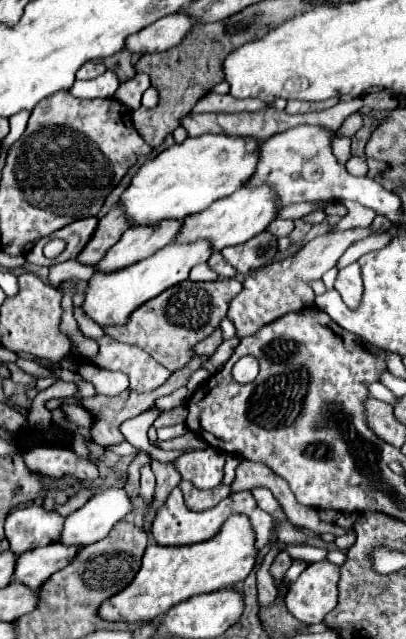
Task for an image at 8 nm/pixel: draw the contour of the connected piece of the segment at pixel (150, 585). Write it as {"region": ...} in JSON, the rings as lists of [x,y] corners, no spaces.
{"region":[[[235,514],[221,526],[217,536],[189,546],[161,546],[149,544],[143,564],[135,580],[111,600],[101,604],[99,614],[111,622],[153,622],[163,616],[171,606],[205,592],[231,588],[245,580],[255,568],[259,550],[255,546],[255,530],[245,514]]]}

